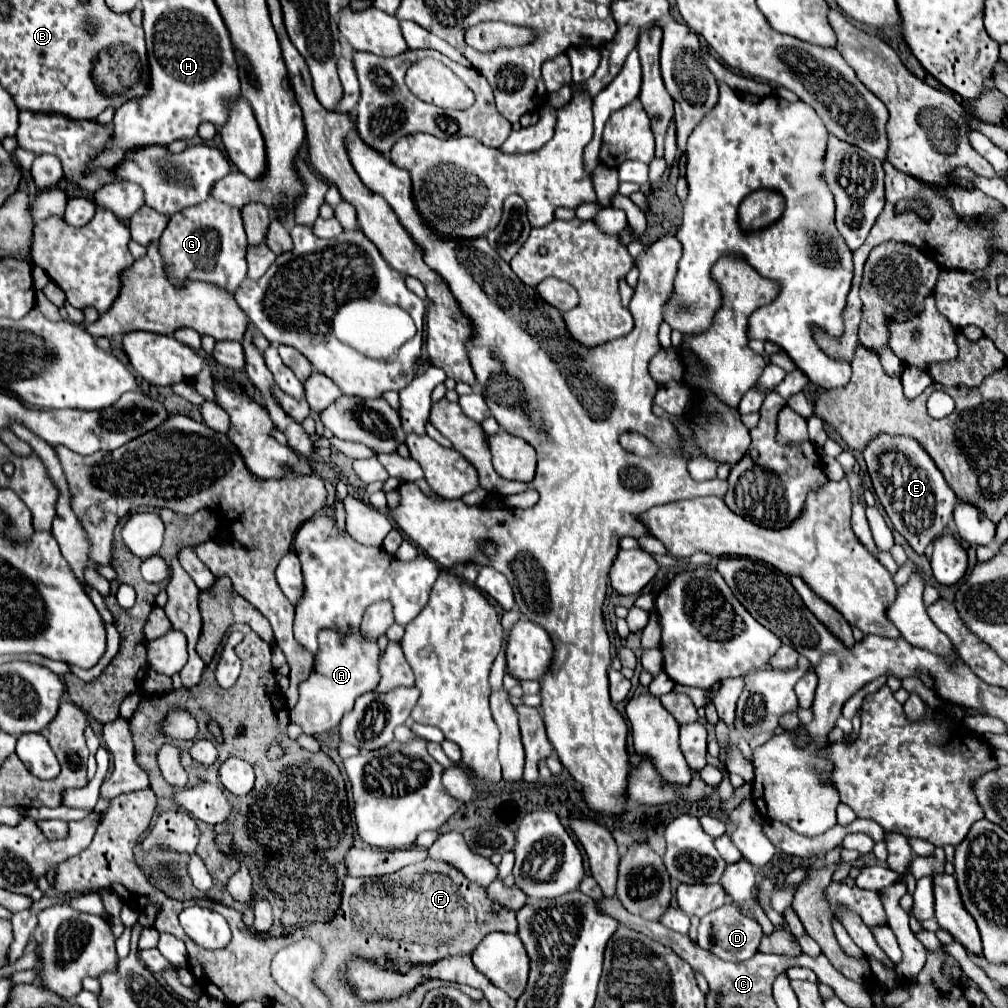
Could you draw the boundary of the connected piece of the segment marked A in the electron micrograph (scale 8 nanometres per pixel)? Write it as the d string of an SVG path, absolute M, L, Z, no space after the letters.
M322 630L318 634L320 650L316 654L314 672L308 680L300 682L300 698L290 710L290 722L298 724L308 736L330 734L342 720L344 714L352 712L358 696L376 688L378 674L378 646L376 642L364 644L360 634L342 636L334 630Z

